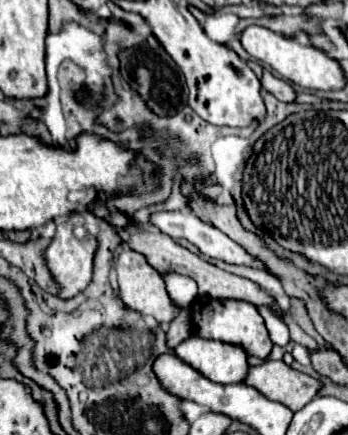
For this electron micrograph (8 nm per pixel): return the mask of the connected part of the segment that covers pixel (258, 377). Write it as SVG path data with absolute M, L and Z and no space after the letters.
M265 360L263 364L253 366L245 384L257 388L269 400L281 402L295 412L309 404L323 388L317 378L287 366L283 360Z

